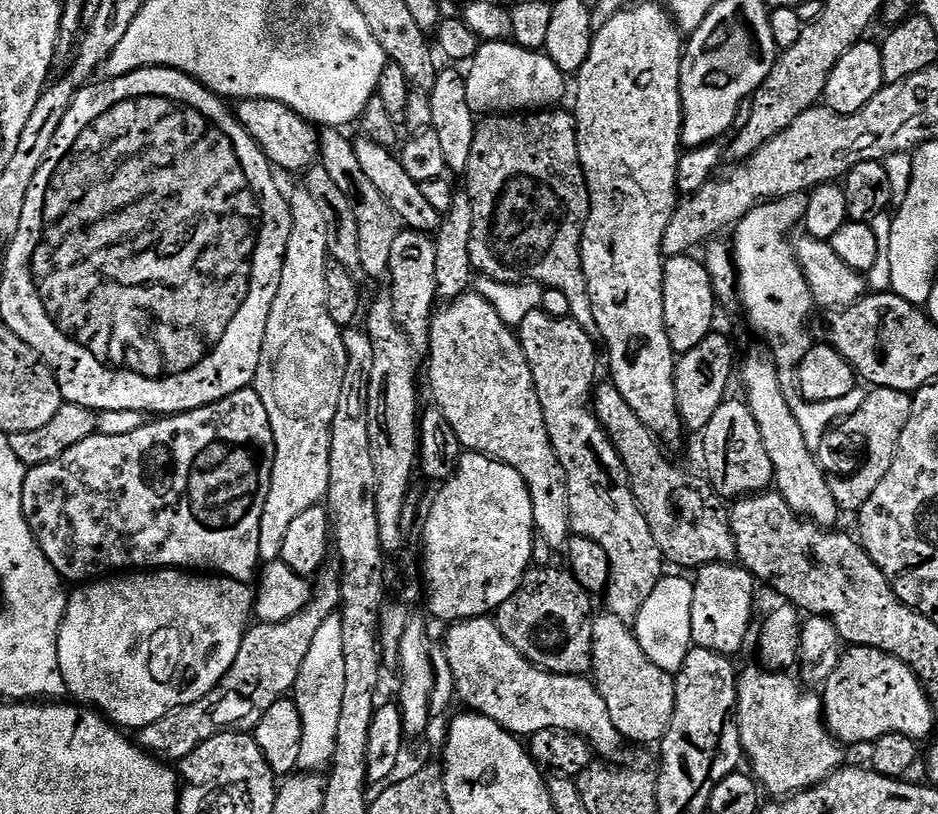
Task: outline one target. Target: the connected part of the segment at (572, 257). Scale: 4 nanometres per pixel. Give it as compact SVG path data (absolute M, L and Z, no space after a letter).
M544 110L539 114L516 114L511 118L484 118L477 123L476 133L474 134L474 142L470 146L470 154L466 161L466 169L468 168L468 176L466 175L466 183L468 186L468 225L466 226L466 248L468 250L468 266L471 275L476 278L483 277L485 274L494 274L497 272L497 277L506 278L502 276L528 276L528 280L534 287L540 288L541 293L548 291L561 291L562 294L566 294L566 299L570 312L567 319L570 321L571 327L581 330L596 330L598 329L598 318L594 318L592 313L592 307L588 301L588 295L586 294L586 282L584 281L584 259L582 258L582 246L580 245L580 239L582 238L582 222L584 221L584 211L588 205L588 179L586 178L586 170L584 169L584 163L582 162L582 154L578 150L578 138L576 137L576 121L571 115L568 116L564 110Z

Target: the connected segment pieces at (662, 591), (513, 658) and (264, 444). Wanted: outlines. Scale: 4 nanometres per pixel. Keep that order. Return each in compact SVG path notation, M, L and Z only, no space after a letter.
M662 578L654 586L650 586L650 594L642 598L642 606L638 606L635 616L630 620L631 630L638 638L642 650L653 666L665 674L671 674L679 668L693 643L688 617L687 583L683 579L668 579Z
M481 614L479 616L461 616L459 618L452 618L447 621L448 624L444 629L439 629L438 632L438 646L441 653L446 656L446 664L448 666L448 688L452 691L452 696L457 700L457 705L463 706L469 712L477 712L480 716L488 716L494 723L499 724L500 727L506 729L513 734L521 734L520 732L533 732L539 734L550 730L551 728L571 728L579 730L597 741L604 740L610 735L610 723L607 714L603 710L598 698L594 696L590 690L587 679L580 676L558 676L555 672L549 672L548 669L540 667L535 660L532 659L529 653L522 651L518 645L512 643L512 639L498 626L495 615Z
M245 390L234 394L230 398L226 398L220 404L210 406L201 412L195 412L189 416L177 415L175 418L164 418L159 422L148 422L144 427L134 430L125 436L116 436L112 439L100 438L100 440L85 439L83 444L77 446L74 450L70 450L66 454L62 454L54 462L50 462L46 466L42 466L37 472L27 473L26 479L20 485L20 521L26 530L26 534L32 539L32 544L42 554L45 562L54 570L54 574L58 574L58 578L64 581L68 586L88 586L93 582L99 582L107 577L117 574L151 574L154 572L186 572L195 574L201 578L223 578L227 583L234 585L241 590L249 590L256 584L256 572L261 571L258 562L258 554L260 553L260 515L264 509L266 502L266 490L270 490L270 478L272 477L272 435L270 434L270 426L266 422L266 414L262 410L262 402L258 402L258 398L251 390Z

